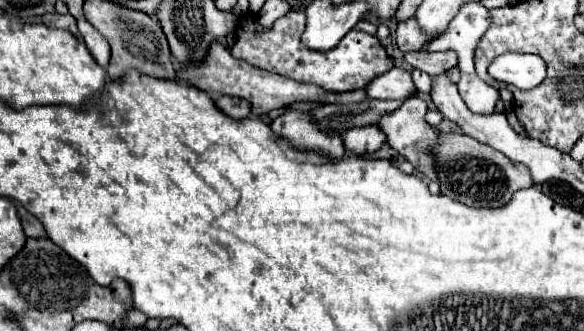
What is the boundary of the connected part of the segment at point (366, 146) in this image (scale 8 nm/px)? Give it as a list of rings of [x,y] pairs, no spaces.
[[[375,125],[367,127],[353,127],[343,137],[347,157],[361,157],[361,155],[373,155],[379,151],[379,147],[385,143],[385,135]]]

